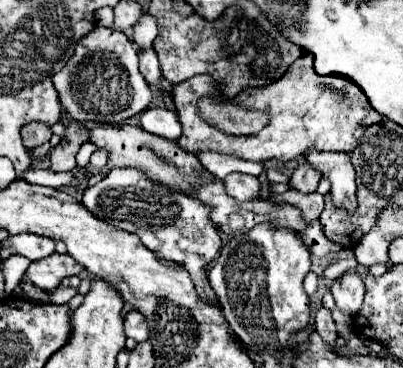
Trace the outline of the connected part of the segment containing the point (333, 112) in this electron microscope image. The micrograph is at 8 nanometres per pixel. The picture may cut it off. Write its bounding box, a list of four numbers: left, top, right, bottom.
[173,53,383,163]

